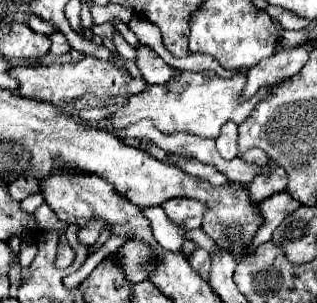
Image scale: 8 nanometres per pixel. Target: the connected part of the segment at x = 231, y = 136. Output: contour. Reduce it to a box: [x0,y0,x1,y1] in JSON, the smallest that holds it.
[217,123,237,159]

